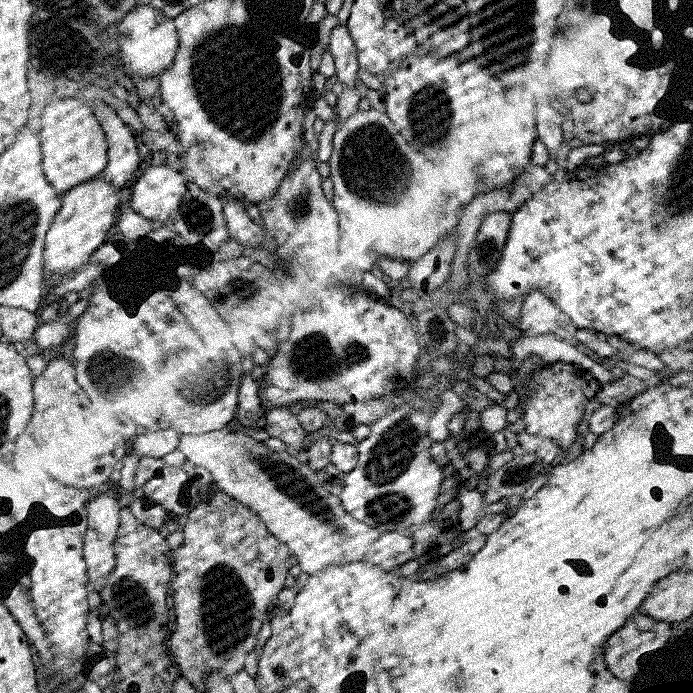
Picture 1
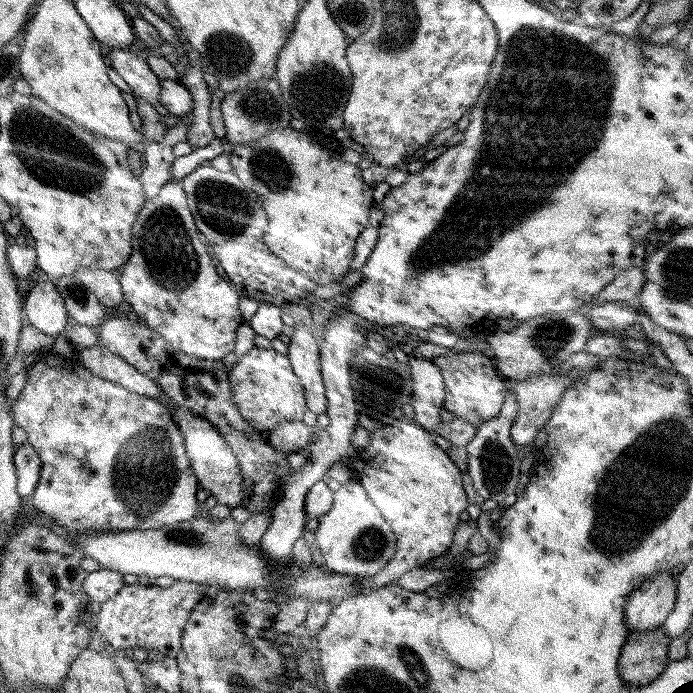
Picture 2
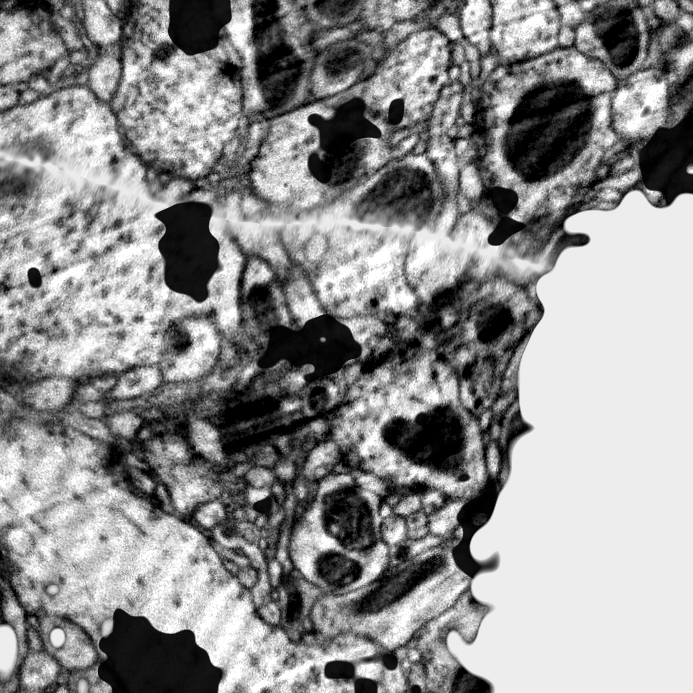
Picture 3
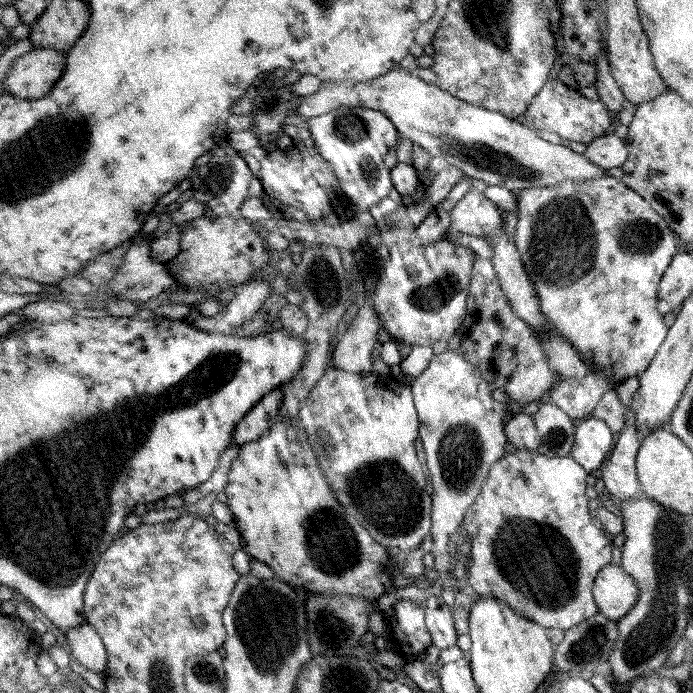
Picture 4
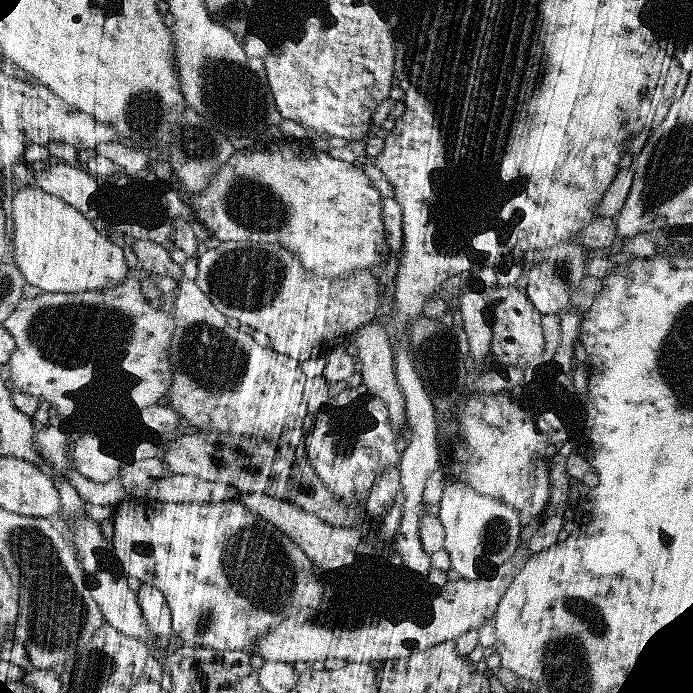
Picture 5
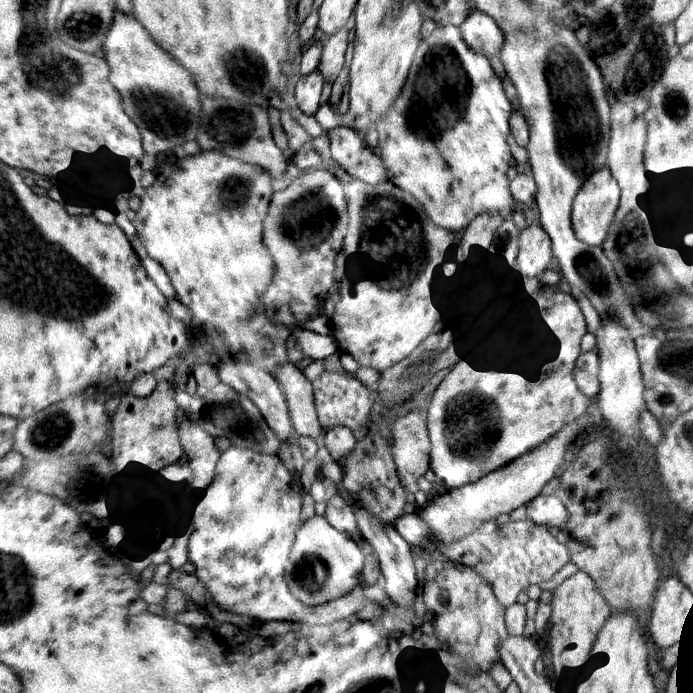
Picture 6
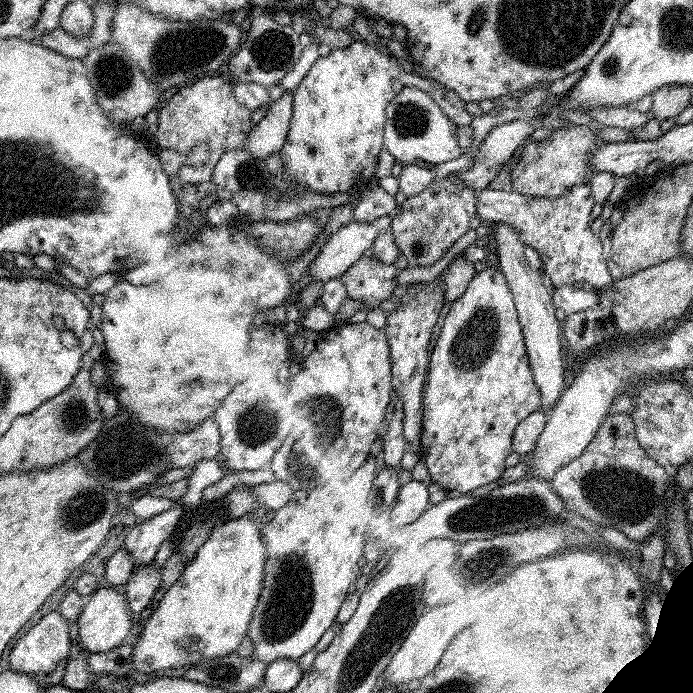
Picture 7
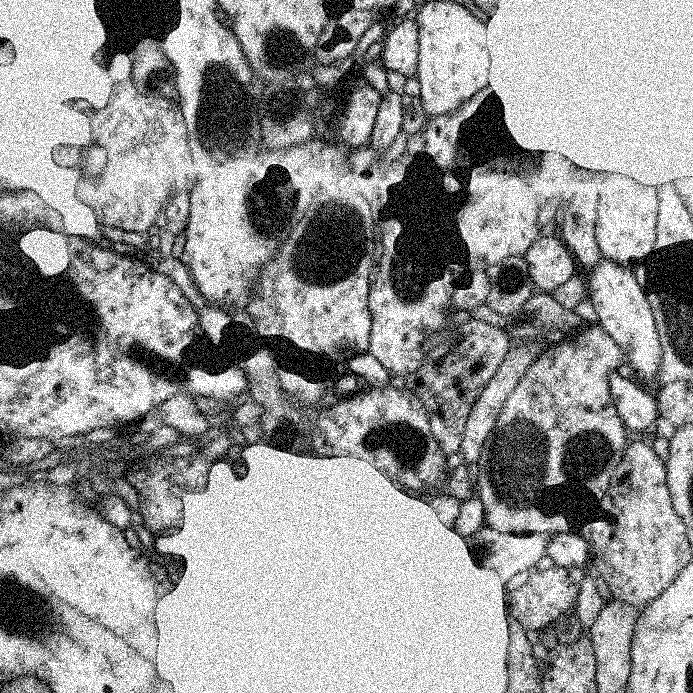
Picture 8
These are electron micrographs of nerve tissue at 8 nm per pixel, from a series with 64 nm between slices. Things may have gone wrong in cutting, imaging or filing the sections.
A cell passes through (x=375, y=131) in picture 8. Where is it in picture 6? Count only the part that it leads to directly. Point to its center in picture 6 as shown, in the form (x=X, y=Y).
(x=331, y=61)

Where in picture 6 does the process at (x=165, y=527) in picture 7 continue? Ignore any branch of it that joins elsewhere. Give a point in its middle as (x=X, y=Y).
(x=309, y=88)

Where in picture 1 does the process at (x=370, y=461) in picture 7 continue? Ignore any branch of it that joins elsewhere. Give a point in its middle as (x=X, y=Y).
(x=243, y=230)

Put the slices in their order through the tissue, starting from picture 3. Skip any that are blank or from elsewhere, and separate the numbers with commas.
3, 1, 8, 4, 5, 2, 6, 7

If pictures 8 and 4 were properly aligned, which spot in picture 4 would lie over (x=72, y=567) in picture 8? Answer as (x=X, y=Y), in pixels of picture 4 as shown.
(x=82, y=204)

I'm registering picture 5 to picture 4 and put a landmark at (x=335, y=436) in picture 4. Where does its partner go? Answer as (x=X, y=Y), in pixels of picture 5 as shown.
(x=326, y=278)

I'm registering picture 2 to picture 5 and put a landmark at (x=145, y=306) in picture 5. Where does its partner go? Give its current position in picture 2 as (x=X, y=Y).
(x=129, y=169)

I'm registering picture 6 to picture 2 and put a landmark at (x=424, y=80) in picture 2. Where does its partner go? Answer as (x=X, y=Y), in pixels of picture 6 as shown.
(x=44, y=123)

